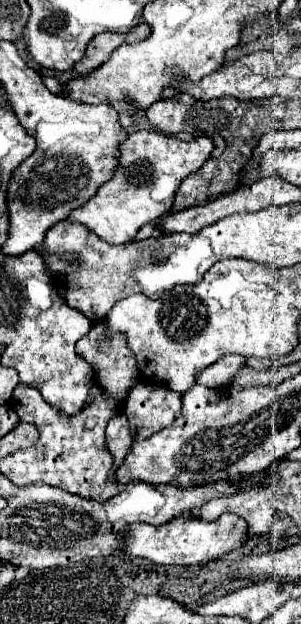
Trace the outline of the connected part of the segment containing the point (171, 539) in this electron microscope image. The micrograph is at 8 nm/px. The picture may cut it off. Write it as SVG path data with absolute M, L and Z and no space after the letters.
M223 514L215 522L179 516L163 526L135 524L135 530L127 530L123 534L121 550L131 558L145 558L155 564L191 566L191 564L207 564L209 560L215 560L217 556L239 548L247 538L249 536L247 536L245 520L239 518L237 514Z

